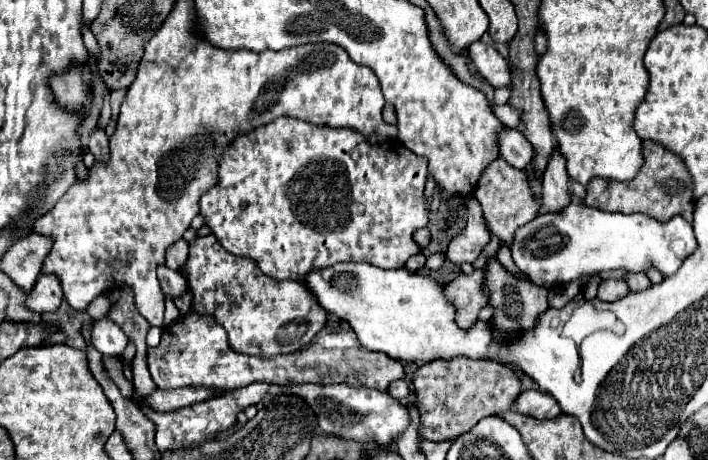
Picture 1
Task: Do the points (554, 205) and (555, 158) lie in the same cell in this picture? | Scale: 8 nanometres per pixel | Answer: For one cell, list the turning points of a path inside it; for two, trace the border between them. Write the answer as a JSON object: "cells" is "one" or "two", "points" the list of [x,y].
{"cells":"one","points":[[548,179]]}

